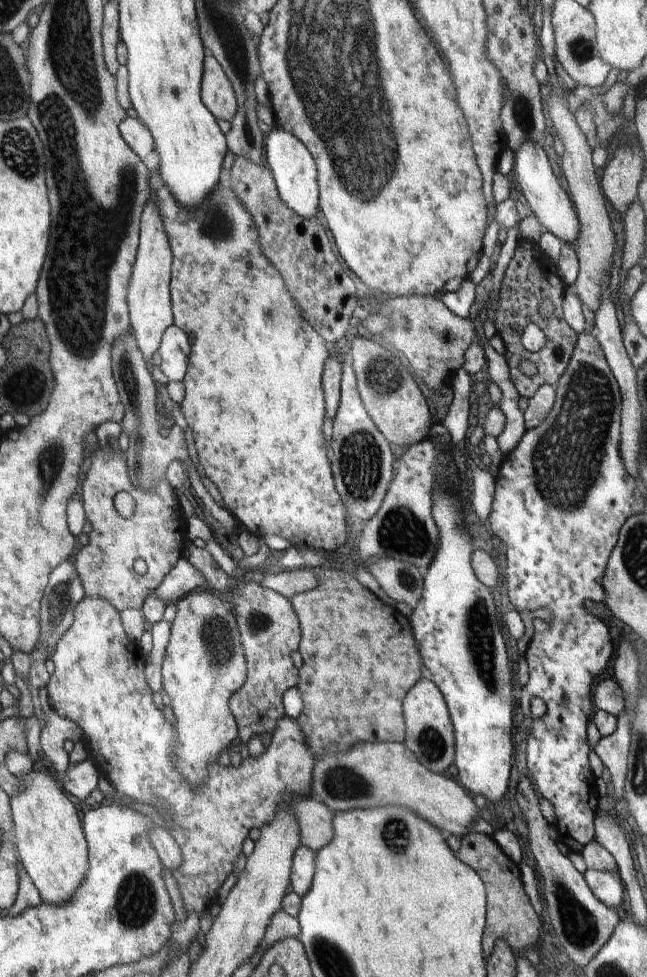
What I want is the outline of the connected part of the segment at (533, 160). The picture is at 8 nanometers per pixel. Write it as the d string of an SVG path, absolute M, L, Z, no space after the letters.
M523 142L523 146L513 150L513 178L511 180L517 182L523 198L527 200L533 216L541 222L543 230L557 236L563 244L575 246L575 240L577 240L577 234L579 234L579 222L575 218L575 208L573 208L571 198L567 198L567 194L557 184L541 144Z

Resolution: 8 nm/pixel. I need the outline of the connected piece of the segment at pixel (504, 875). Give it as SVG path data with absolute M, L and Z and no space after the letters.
M467 834L461 838L461 846L457 852L453 852L455 858L459 858L463 864L467 864L475 874L481 878L487 894L487 904L485 904L485 928L481 934L481 948L483 956L487 958L495 946L497 940L505 940L507 946L513 950L513 954L523 954L533 948L537 942L539 930L545 928L543 918L539 918L521 886L521 874L517 864L503 854L503 850L495 844L491 836L485 834Z

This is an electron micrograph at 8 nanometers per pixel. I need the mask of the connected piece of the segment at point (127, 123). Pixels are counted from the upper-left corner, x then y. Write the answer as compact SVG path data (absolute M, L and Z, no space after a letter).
M125 118L119 124L119 134L125 140L125 144L133 150L133 154L147 166L149 172L159 166L159 154L155 150L153 136L141 120Z

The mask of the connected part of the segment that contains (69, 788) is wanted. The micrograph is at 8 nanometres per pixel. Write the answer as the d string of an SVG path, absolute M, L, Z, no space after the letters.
M85 758L81 764L67 768L63 774L63 780L59 784L65 792L77 796L79 800L85 800L95 790L97 776L99 776L97 768L93 768L91 760Z

